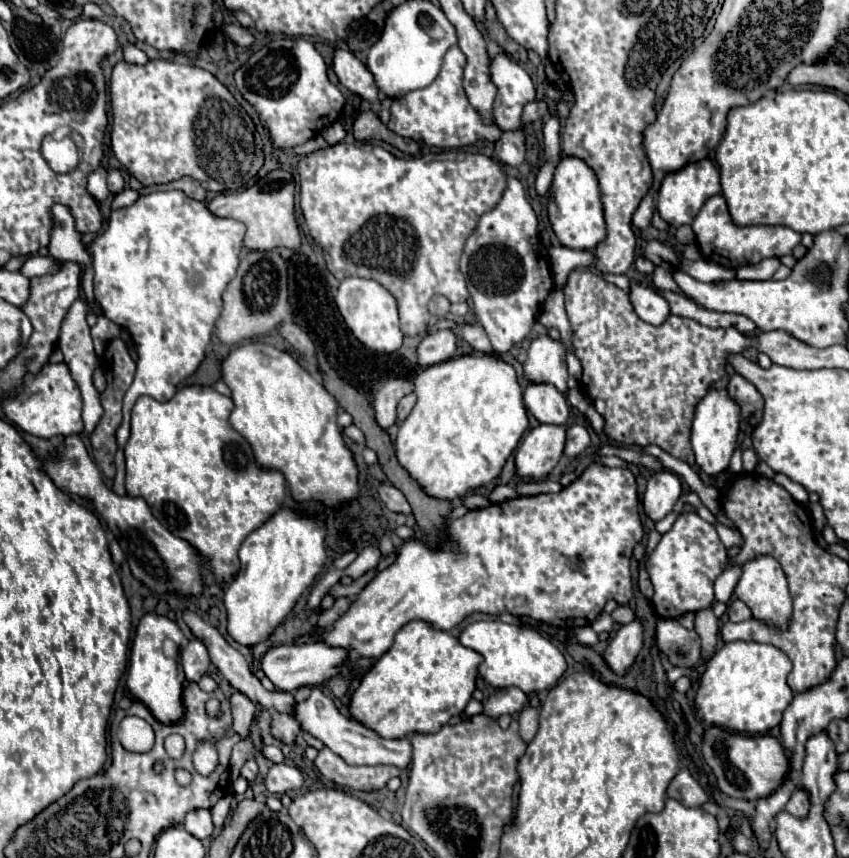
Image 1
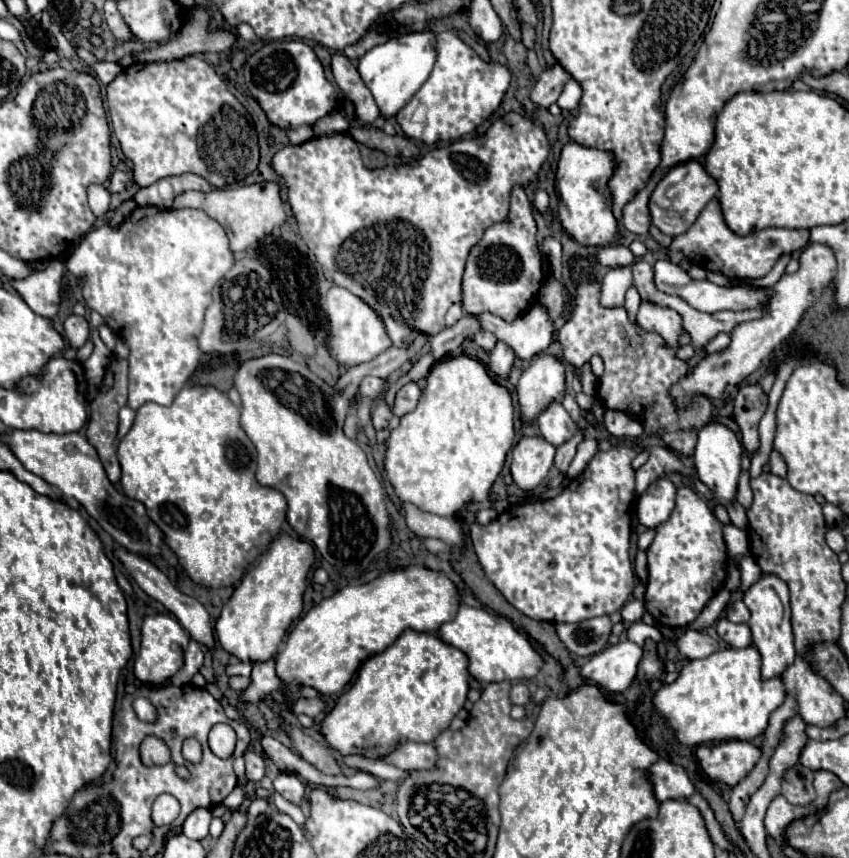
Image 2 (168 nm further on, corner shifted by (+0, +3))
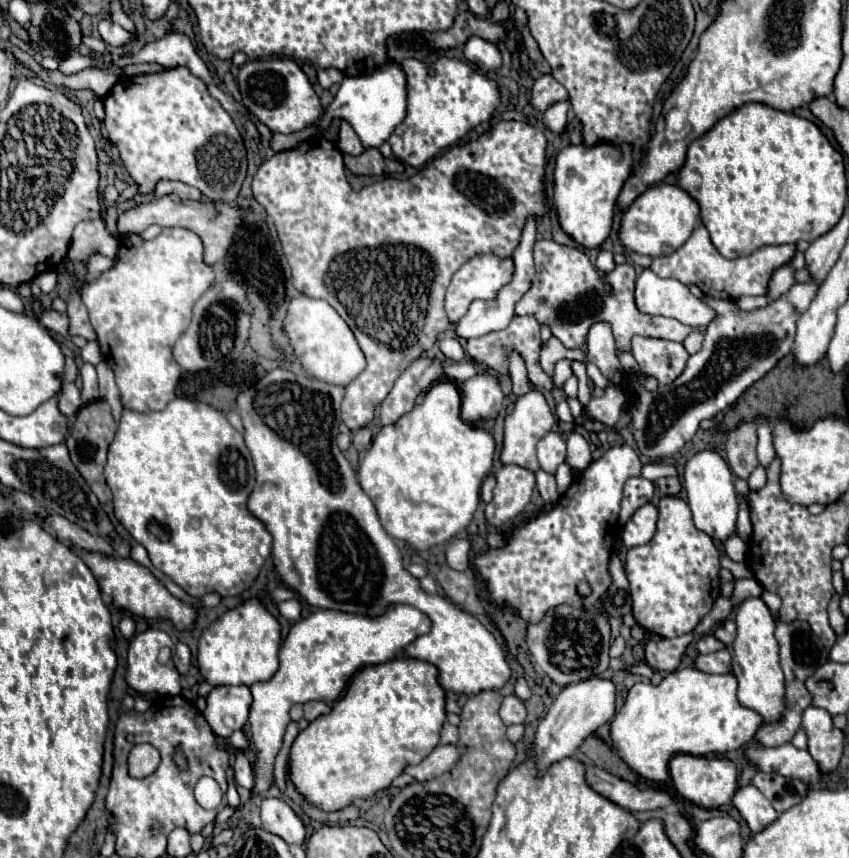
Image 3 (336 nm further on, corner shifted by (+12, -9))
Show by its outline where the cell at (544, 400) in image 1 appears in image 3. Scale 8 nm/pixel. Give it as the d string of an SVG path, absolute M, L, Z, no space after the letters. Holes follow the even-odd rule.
M549 431L537 443L537 457L541 469L555 473L555 469L565 461L565 437L559 431Z

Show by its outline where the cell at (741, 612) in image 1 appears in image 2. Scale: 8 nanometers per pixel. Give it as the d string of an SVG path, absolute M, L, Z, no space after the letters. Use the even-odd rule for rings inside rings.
M735 601L725 609L725 617L733 623L747 623L749 621L749 609L743 601Z

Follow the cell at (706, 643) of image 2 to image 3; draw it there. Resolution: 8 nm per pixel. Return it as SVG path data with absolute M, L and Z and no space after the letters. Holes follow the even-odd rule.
M715 651L695 657L695 667L703 673L727 673L731 669L731 651Z

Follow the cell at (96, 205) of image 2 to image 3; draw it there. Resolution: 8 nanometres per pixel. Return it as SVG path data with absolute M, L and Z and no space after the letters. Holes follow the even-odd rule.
M83 221L75 227L67 257L73 261L87 261L91 253L99 251L113 259L117 253L117 245L117 237L111 237L105 227L95 227L91 221Z

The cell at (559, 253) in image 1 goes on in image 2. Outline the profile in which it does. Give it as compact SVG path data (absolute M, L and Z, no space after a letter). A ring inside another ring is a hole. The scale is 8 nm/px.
M613 243L613 245L603 247L599 251L599 255L595 257L595 261L599 261L601 265L607 265L607 267L619 267L619 265L631 265L635 261L635 257L629 251L629 247Z

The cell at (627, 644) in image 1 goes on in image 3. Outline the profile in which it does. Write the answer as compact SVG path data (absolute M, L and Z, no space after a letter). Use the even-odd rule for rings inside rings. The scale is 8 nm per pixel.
M589 677L563 687L563 691L551 703L549 713L545 715L545 719L539 723L535 731L533 747L537 749L535 761L539 767L539 773L543 773L551 763L575 755L575 751L579 749L581 741L587 735L595 733L603 723L611 721L615 715L615 699L617 699L615 683L607 677Z

